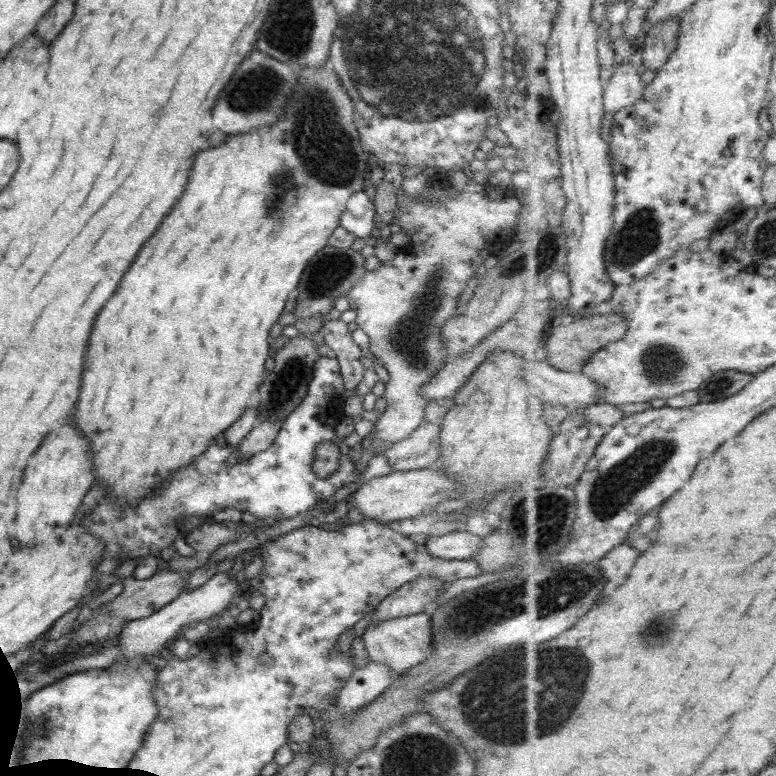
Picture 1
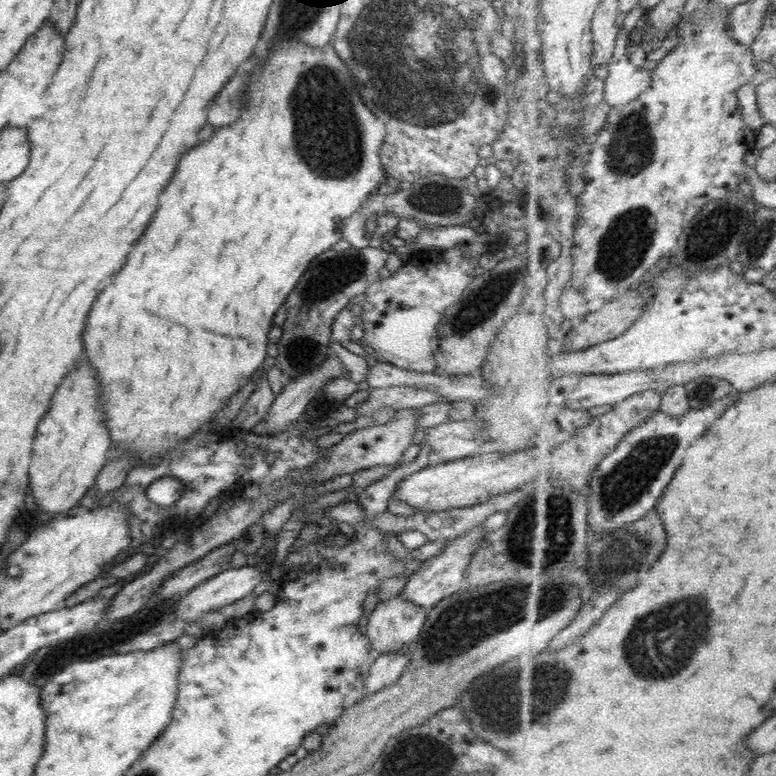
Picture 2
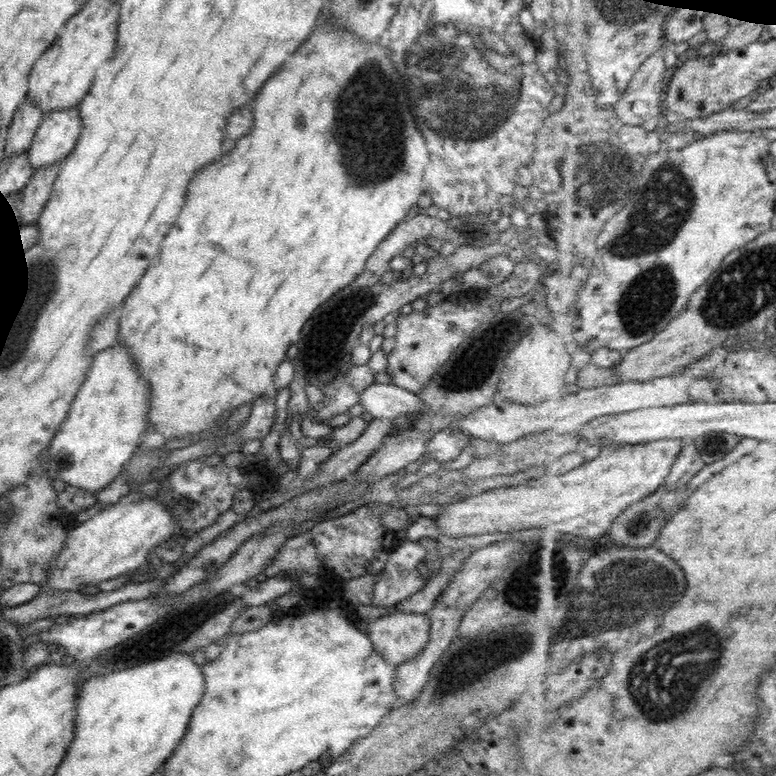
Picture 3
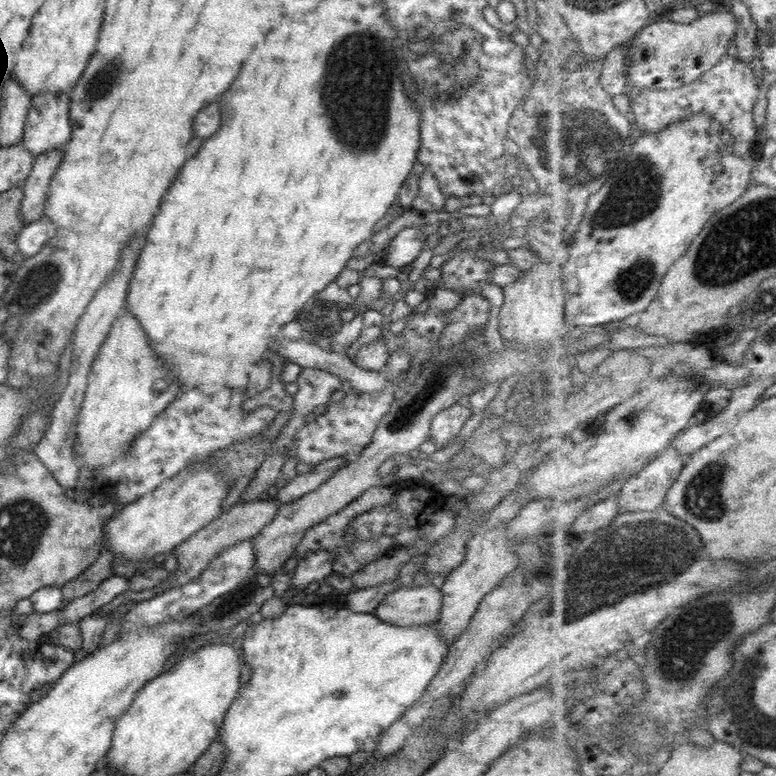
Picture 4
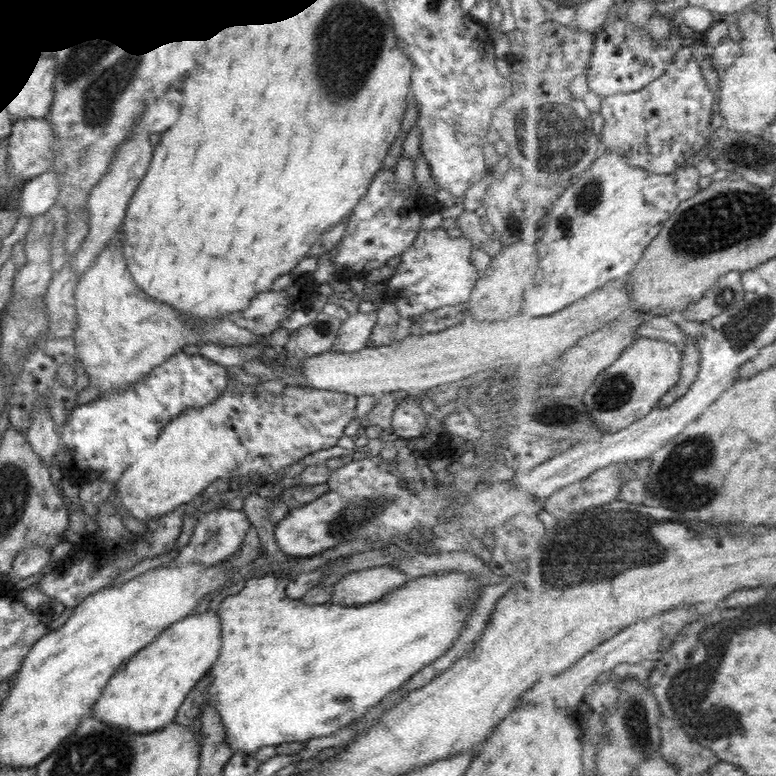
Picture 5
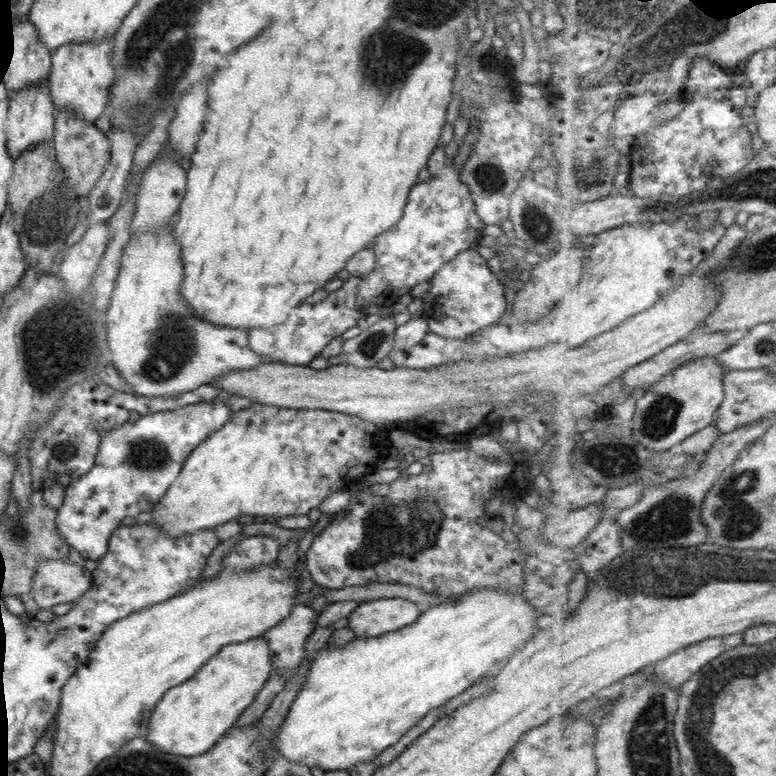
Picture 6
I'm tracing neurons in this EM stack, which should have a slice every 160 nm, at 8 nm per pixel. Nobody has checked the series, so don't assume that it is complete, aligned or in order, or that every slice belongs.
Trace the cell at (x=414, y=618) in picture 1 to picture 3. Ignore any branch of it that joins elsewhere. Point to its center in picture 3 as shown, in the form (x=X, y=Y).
(x=397, y=636)

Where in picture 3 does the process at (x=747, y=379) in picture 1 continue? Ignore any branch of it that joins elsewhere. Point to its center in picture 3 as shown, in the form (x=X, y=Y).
(x=713, y=446)

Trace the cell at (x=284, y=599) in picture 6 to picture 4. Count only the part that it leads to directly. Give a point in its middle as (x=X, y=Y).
(x=59, y=742)

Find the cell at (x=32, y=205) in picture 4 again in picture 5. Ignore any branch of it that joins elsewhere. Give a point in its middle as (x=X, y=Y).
(x=31, y=148)

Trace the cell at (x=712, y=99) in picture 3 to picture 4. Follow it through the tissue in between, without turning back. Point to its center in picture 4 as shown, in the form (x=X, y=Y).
(x=668, y=55)

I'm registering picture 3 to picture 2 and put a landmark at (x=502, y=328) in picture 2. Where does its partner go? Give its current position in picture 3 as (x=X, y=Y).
(x=522, y=362)

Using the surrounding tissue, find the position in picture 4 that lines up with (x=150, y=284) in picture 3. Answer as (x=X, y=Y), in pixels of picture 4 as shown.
(x=144, y=287)

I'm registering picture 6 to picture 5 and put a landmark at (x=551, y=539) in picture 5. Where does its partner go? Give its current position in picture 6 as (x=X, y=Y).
(x=582, y=578)

